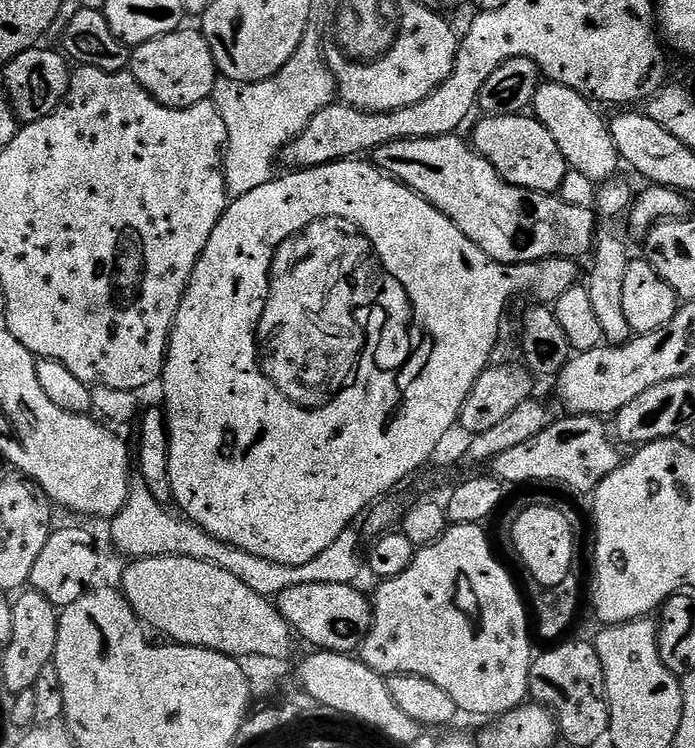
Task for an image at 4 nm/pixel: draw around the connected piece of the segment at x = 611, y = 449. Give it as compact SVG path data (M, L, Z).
M565 415L563 419L553 419L548 428L530 442L522 442L522 446L495 456L490 462L491 471L508 486L553 480L576 492L595 493L596 487L622 463L621 449L610 439L609 425L601 417Z

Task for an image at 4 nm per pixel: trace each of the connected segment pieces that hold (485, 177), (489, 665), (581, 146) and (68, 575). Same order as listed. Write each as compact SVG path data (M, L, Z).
M463 135L439 136L438 138L418 138L399 140L377 148L371 153L371 163L400 180L410 190L414 190L426 202L430 202L439 212L446 214L478 246L486 256L494 258L498 264L529 264L535 260L546 260L549 256L561 256L567 260L587 257L593 251L598 239L598 216L592 208L571 205L559 194L535 192L522 186L506 182L494 170L494 166L481 156Z
M453 524L433 544L427 544L424 548L416 549L416 557L410 562L410 566L406 566L406 570L402 570L402 574L389 580L379 581L375 585L377 587L376 596L371 597L372 625L366 638L359 646L358 656L366 666L370 666L370 670L374 670L379 676L385 678L401 676L402 674L421 676L434 682L434 686L439 686L441 690L446 690L446 694L450 694L450 698L454 698L456 707L461 713L469 712L472 716L495 718L506 715L510 710L514 710L529 699L528 679L532 669L534 651L532 652L532 640L528 637L530 612L526 607L526 600L520 597L520 592L516 589L511 574L492 557L492 544L488 541L488 536L483 532L484 530L479 524Z
M544 82L541 83L540 88L536 91L536 96L532 99L531 111L536 119L542 122L542 126L546 126L550 130L550 134L554 134L554 142L558 142L558 150L562 150L569 169L581 172L586 178L595 182L607 182L619 173L616 171L622 168L622 161L614 146L612 129L606 120L596 113L597 105L590 102L588 97L570 90L564 84Z
M57 527L50 534L46 547L34 561L34 570L30 570L31 591L42 594L57 610L62 610L93 587L92 579L100 568L100 556L96 553L96 540L84 528Z

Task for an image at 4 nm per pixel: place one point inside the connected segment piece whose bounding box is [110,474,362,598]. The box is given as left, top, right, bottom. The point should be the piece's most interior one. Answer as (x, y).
(144, 527)

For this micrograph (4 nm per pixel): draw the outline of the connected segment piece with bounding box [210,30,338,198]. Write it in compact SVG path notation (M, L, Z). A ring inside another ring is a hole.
M312 30L305 32L304 41L298 46L290 62L286 62L286 66L282 66L278 74L262 82L239 84L236 80L217 79L210 99L222 114L222 122L226 122L228 146L224 154L224 177L229 197L250 194L250 190L258 190L258 186L273 179L284 147L294 138L298 138L298 134L302 134L306 126L310 126L314 114L318 114L327 104L337 99L336 79L328 69L328 61L324 59L321 37L316 37L314 32Z

